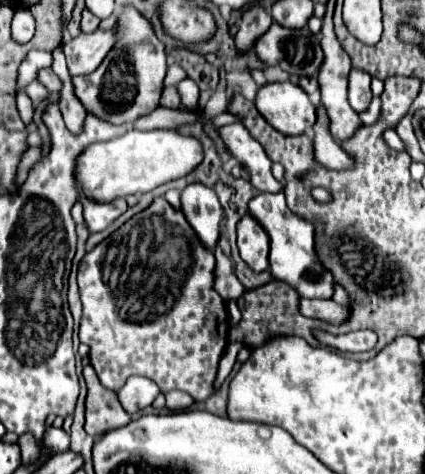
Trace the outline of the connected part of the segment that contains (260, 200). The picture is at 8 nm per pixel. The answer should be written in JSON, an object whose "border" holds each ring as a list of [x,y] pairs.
{"border":[[[257,194],[249,202],[249,214],[257,218],[269,236],[269,264],[273,264],[273,278],[293,286],[301,298],[331,298],[333,278],[315,258],[311,222],[293,214],[285,206],[283,194]]]}

